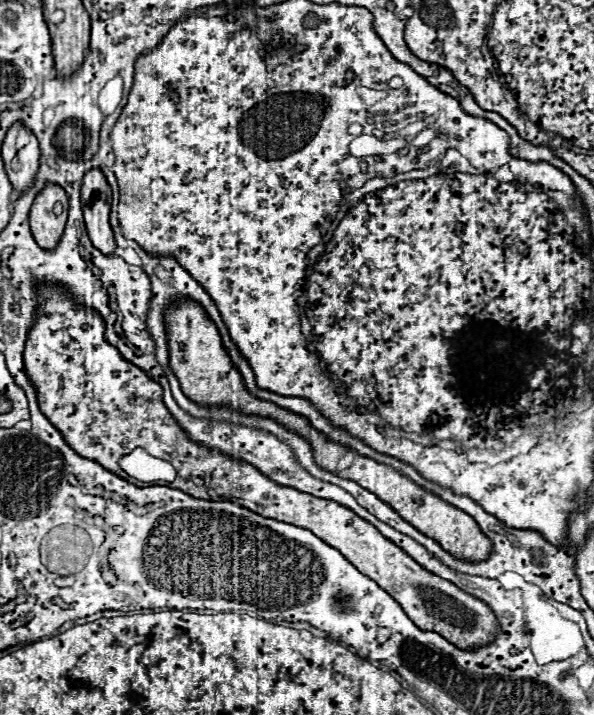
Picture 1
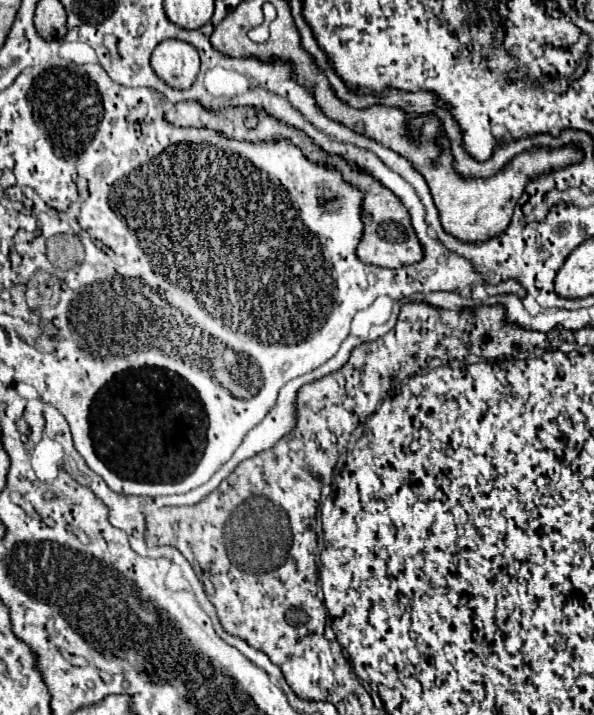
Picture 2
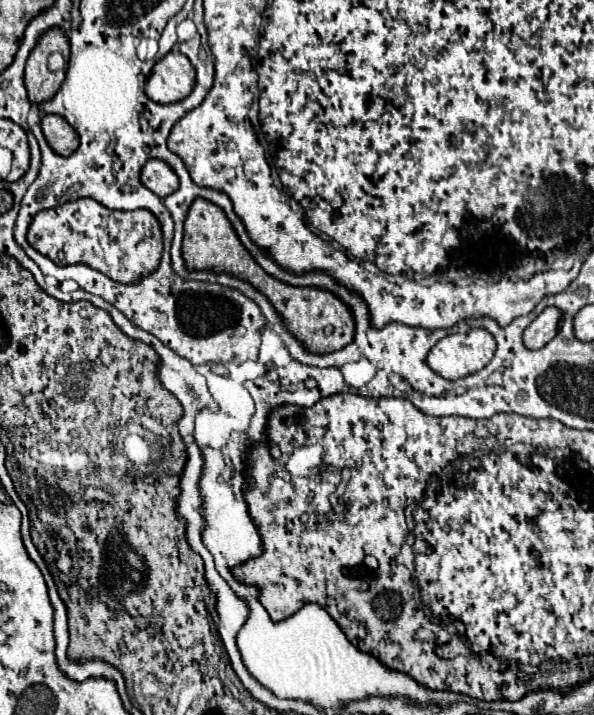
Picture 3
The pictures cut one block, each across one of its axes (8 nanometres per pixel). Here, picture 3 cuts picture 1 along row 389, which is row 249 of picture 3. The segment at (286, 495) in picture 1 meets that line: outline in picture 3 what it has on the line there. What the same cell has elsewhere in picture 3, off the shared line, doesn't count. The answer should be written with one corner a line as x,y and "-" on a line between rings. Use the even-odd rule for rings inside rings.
78,198
38,212
28,230
28,244
58,266
86,264
116,282
130,284
158,268
162,230
156,216
148,210
110,210
92,198

